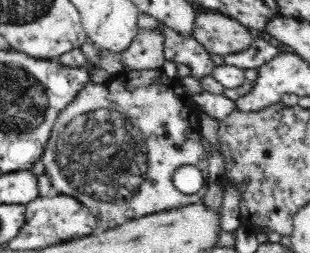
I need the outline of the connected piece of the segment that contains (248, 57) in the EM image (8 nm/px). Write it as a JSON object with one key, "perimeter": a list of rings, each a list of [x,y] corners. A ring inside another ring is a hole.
{"perimeter":[[[254,38],[253,44],[247,50],[222,57],[225,65],[235,66],[240,69],[258,69],[262,64],[275,58],[277,54],[279,54],[279,50],[275,48],[275,45],[270,44],[264,38]]]}

